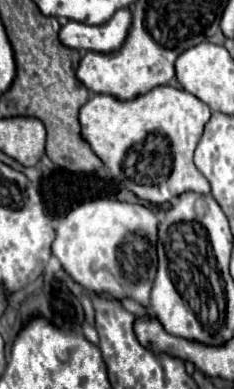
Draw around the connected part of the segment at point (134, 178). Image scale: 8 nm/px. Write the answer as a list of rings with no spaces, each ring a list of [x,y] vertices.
[[[159,85],[131,101],[93,95],[79,113],[83,137],[113,177],[139,199],[163,205],[185,191],[209,193],[207,179],[197,171],[193,153],[211,109],[185,89]]]

